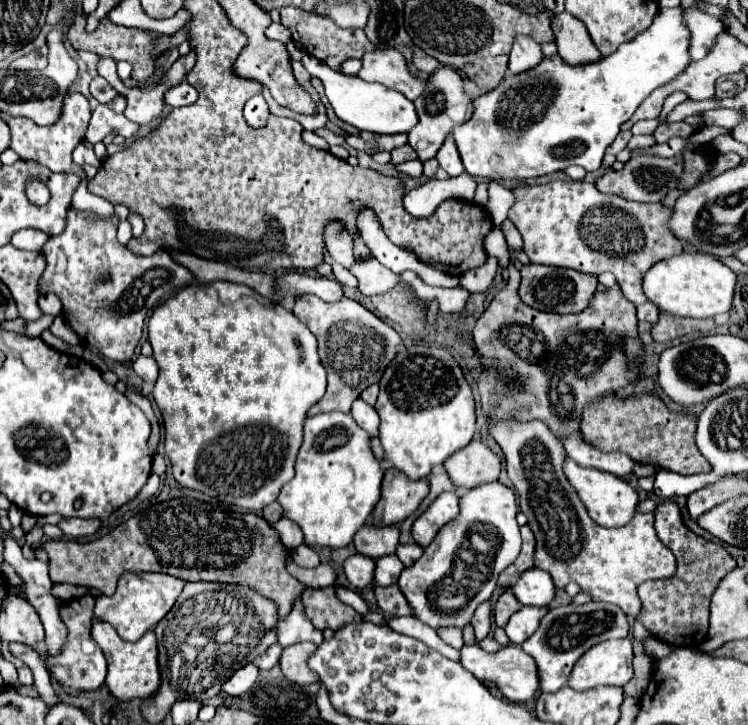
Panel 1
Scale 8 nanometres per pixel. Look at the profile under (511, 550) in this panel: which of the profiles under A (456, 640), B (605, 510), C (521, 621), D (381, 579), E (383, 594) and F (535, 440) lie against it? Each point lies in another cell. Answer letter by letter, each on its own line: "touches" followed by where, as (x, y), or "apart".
A: touches (450, 626)
B: apart
C: apart
D: touches (400, 574)
E: touches (406, 598)
F: touches (516, 497)

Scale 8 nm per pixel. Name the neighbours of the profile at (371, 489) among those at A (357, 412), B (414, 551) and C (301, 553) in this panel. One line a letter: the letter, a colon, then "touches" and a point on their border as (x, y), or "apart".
A: touches (359, 425)
B: apart
C: touches (309, 545)

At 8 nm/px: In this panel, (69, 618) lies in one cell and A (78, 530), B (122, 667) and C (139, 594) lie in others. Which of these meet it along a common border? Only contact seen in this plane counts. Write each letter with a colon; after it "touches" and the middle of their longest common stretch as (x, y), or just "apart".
A: apart
B: touches (102, 653)
C: touches (94, 606)

